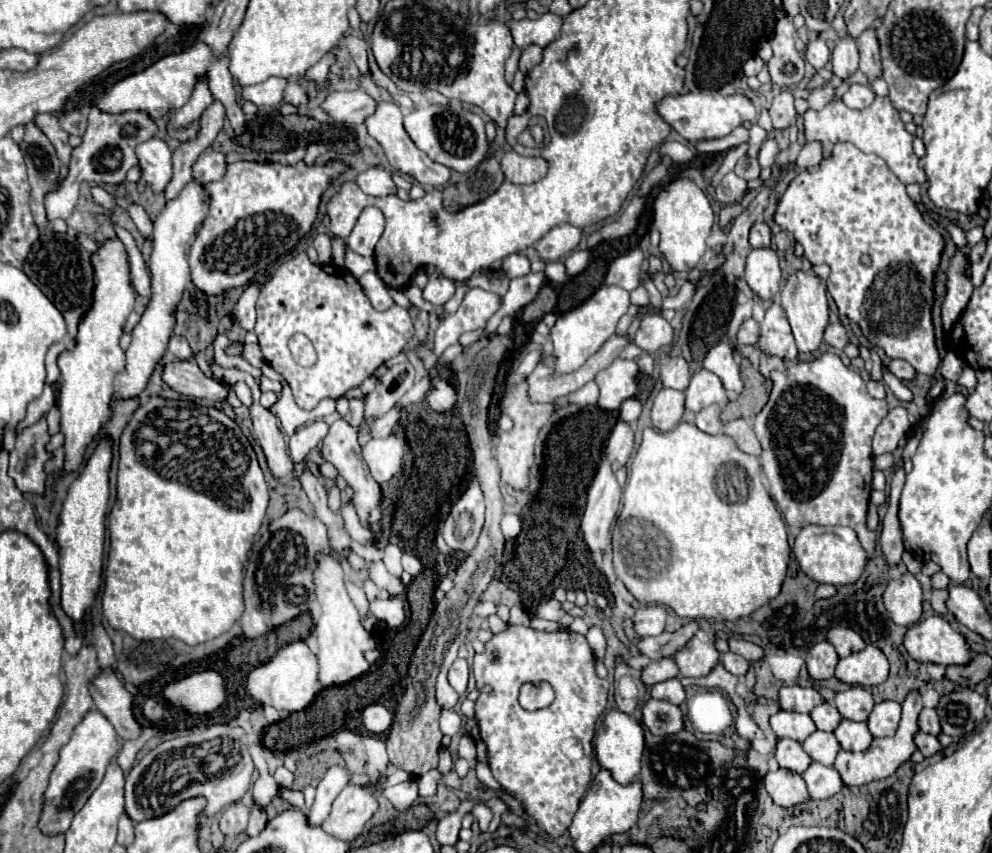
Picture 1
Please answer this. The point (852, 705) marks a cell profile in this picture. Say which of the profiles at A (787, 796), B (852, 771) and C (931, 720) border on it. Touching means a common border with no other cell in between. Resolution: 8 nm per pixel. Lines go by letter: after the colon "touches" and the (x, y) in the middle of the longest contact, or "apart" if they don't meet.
A: apart
B: apart
C: apart

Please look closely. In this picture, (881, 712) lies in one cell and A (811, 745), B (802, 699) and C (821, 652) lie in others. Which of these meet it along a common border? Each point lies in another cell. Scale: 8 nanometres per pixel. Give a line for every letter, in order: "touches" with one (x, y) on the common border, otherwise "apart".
A: apart
B: apart
C: apart

